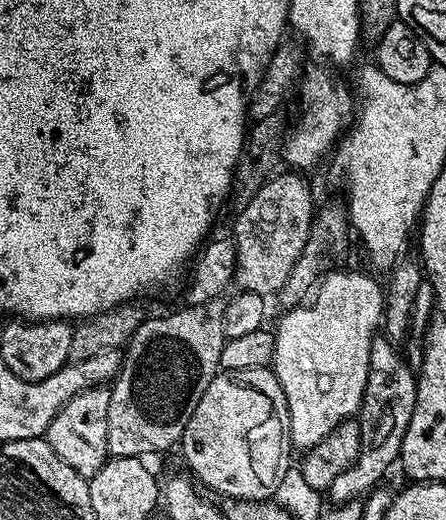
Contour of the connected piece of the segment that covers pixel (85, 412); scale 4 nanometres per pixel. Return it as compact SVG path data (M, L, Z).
M105 386L89 388L80 392L75 398L64 404L55 414L55 418L47 426L44 440L49 443L51 450L71 466L81 476L90 478L101 470L110 459L109 454L109 397L110 389Z

